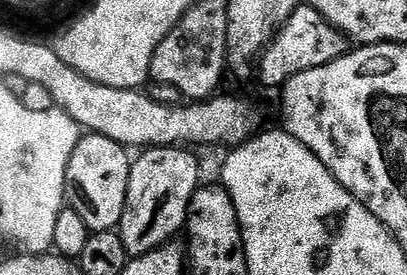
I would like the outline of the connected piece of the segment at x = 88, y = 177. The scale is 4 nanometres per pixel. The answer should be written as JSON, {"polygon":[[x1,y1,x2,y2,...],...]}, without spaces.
{"polygon":[[86,134,72,150,68,170,64,174,65,203,89,226,91,233,113,232,124,214,128,194,128,174,132,156,123,145,112,142,112,138]]}

